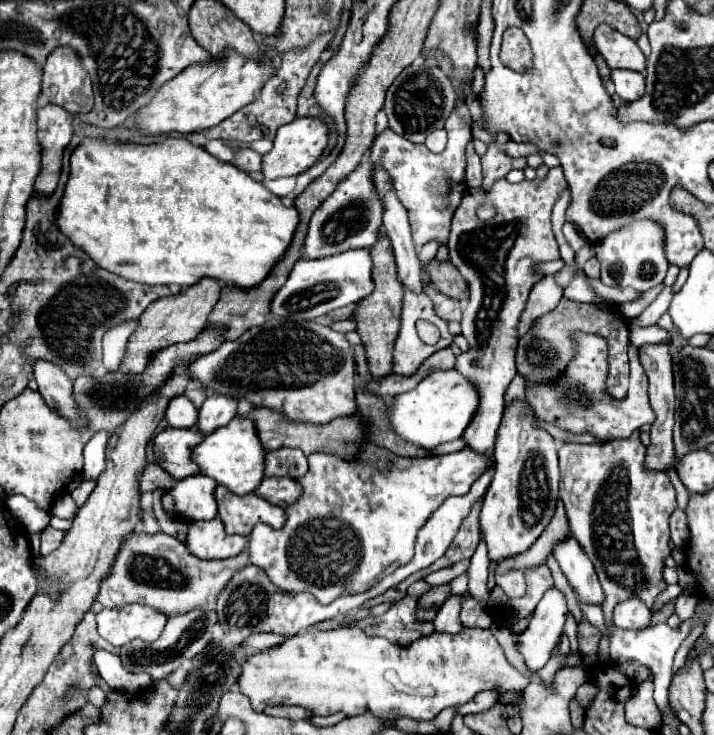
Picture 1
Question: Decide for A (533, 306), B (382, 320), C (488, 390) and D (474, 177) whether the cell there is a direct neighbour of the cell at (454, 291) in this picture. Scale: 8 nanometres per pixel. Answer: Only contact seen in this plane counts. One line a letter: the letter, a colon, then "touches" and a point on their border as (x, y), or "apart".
A: apart
B: apart
C: touches (463, 277)
D: apart

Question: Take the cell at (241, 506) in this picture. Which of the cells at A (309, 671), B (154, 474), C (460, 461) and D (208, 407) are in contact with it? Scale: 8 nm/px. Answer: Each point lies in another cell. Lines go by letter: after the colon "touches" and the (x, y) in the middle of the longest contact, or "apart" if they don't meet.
A: apart
B: apart
C: touches (270, 525)
D: apart

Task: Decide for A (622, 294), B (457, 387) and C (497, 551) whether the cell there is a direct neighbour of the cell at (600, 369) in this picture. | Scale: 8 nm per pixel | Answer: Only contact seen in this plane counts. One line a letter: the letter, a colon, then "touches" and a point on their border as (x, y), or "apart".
A: apart
B: apart
C: touches (531, 409)

